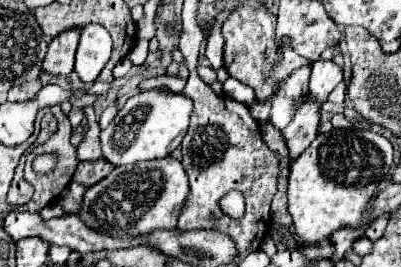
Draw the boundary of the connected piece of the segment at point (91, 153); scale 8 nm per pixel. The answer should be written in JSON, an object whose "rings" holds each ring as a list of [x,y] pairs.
{"rings":[[[91,106],[83,108],[84,115],[87,119],[87,130],[84,134],[84,140],[77,148],[77,156],[80,162],[96,161],[101,157],[100,146],[100,128]]]}

